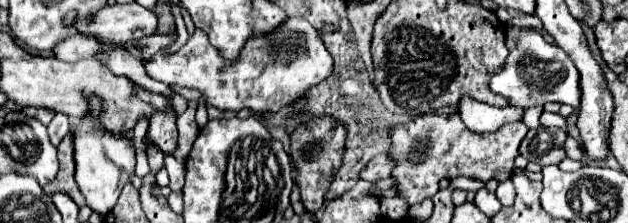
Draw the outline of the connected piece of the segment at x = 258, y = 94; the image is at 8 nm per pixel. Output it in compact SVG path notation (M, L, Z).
M287 17L275 31L255 39L249 37L239 57L227 61L221 51L209 43L209 37L201 29L195 29L177 53L165 53L165 49L161 49L145 61L145 71L161 83L201 91L201 95L207 97L205 103L221 111L239 111L241 107L279 111L331 75L333 57L321 41L321 35L305 17Z

